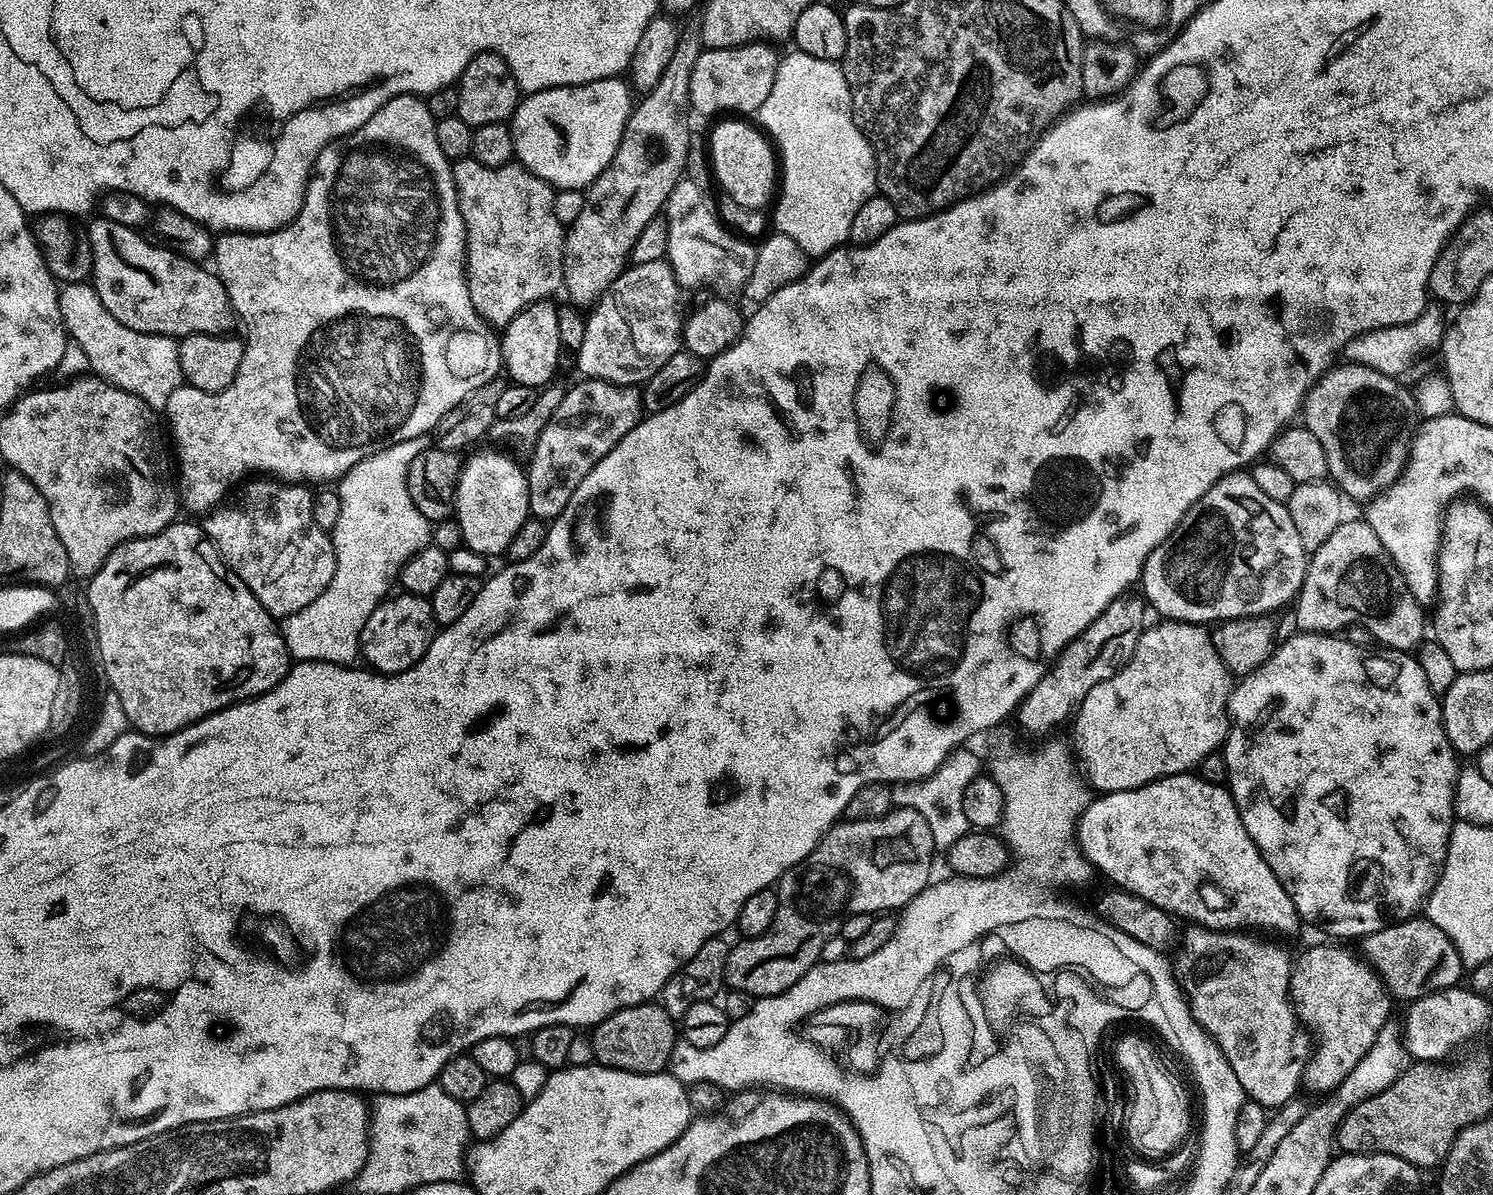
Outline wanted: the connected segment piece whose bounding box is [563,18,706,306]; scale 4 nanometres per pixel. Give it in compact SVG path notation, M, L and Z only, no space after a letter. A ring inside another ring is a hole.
M695 18L695 20L683 21L680 37L678 38L678 46L674 46L674 55L670 57L670 66L666 66L666 70L662 70L662 78L658 78L658 86L654 86L648 92L643 93L642 99L644 101L637 103L632 110L632 117L626 124L626 130L622 134L622 142L618 146L618 150L614 154L614 158L610 162L610 166L603 172L598 179L587 189L585 195L585 205L582 206L582 212L578 215L577 220L571 224L567 229L564 237L564 282L563 287L568 288L568 294L573 299L571 300L575 305L587 306L595 305L599 300L601 294L612 285L616 279L620 277L620 273L626 267L626 261L631 257L632 247L634 242L638 242L638 234L642 234L642 230L646 230L648 223L657 219L661 215L662 209L668 202L668 196L674 190L674 186L685 175L684 167L688 164L688 112L690 113L690 82L691 75L694 74L694 64L698 62L698 58L706 50L704 46L704 39L702 38L702 20Z

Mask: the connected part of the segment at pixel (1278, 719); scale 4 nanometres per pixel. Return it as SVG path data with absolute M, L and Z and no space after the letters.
M1297 631L1295 635L1289 640L1281 639L1272 649L1271 658L1233 687L1232 697L1228 700L1230 727L1222 749L1228 771L1226 787L1238 806L1246 834L1250 834L1254 846L1258 846L1266 866L1274 870L1278 882L1282 882L1286 894L1290 894L1290 902L1294 902L1297 917L1301 921L1309 920L1317 924L1322 931L1329 932L1332 938L1363 938L1391 924L1411 920L1419 913L1416 912L1419 908L1421 911L1425 907L1444 868L1448 839L1456 815L1454 790L1458 755L1443 729L1441 697L1435 696L1430 690L1430 682L1426 682L1426 674L1422 674L1422 666L1415 655L1395 650L1375 652L1352 640L1343 640L1340 634Z

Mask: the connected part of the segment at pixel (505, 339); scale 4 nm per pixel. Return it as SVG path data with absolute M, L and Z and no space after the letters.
M551 299L526 306L509 324L503 325L500 336L500 358L507 379L514 384L541 389L557 375L562 347L558 334L557 305Z

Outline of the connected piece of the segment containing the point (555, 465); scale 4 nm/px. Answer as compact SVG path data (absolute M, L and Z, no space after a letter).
M591 378L577 381L569 387L550 422L546 422L530 453L532 461L526 464L528 511L535 519L545 522L562 514L566 502L570 502L570 494L578 490L578 482L642 419L642 396L635 387Z

